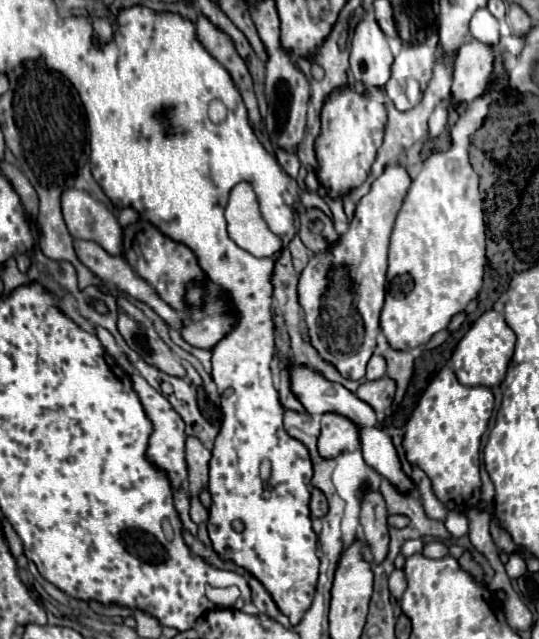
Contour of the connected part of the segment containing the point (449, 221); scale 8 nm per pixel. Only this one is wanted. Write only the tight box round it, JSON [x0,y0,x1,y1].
[381,147,487,351]

